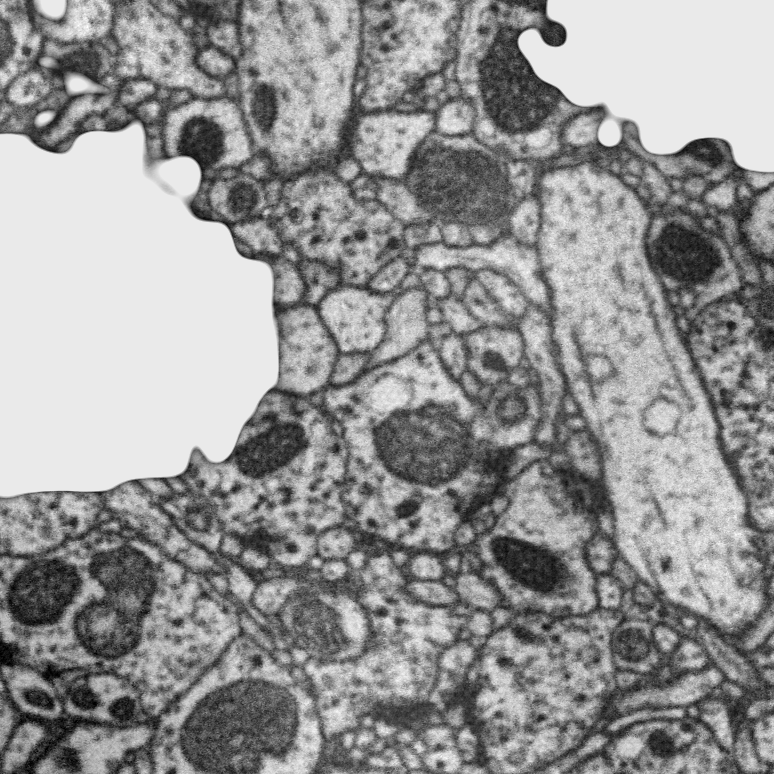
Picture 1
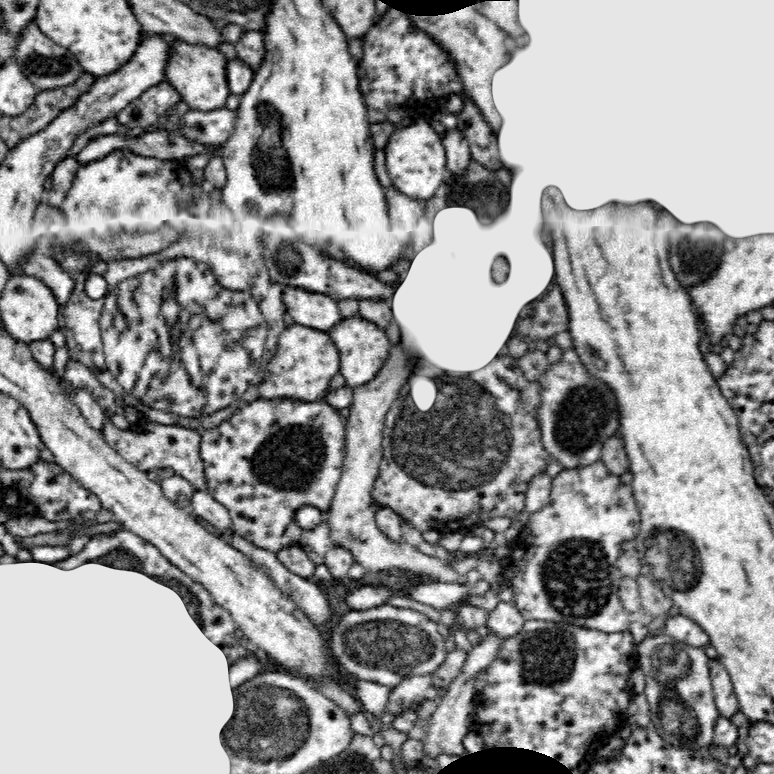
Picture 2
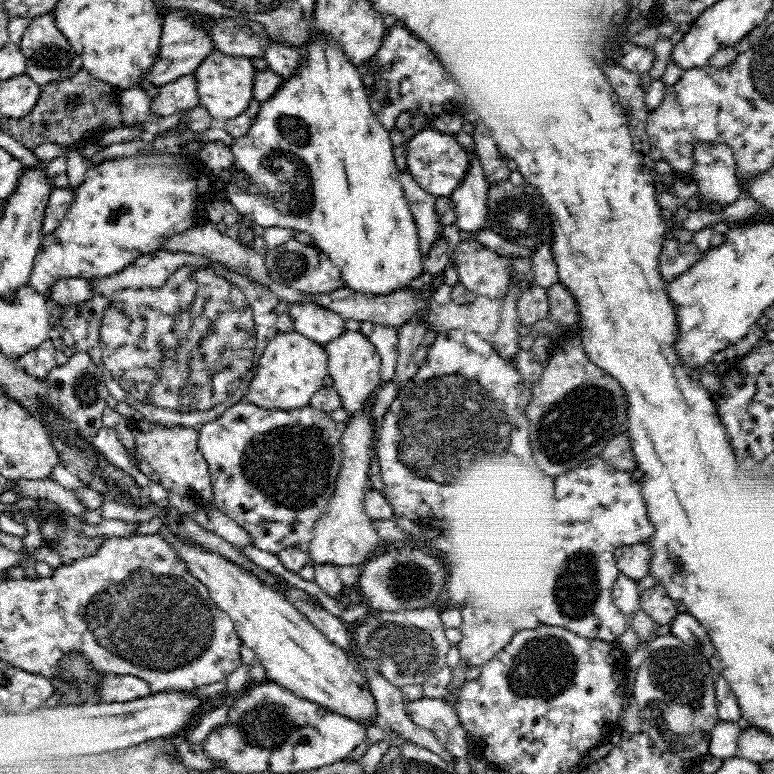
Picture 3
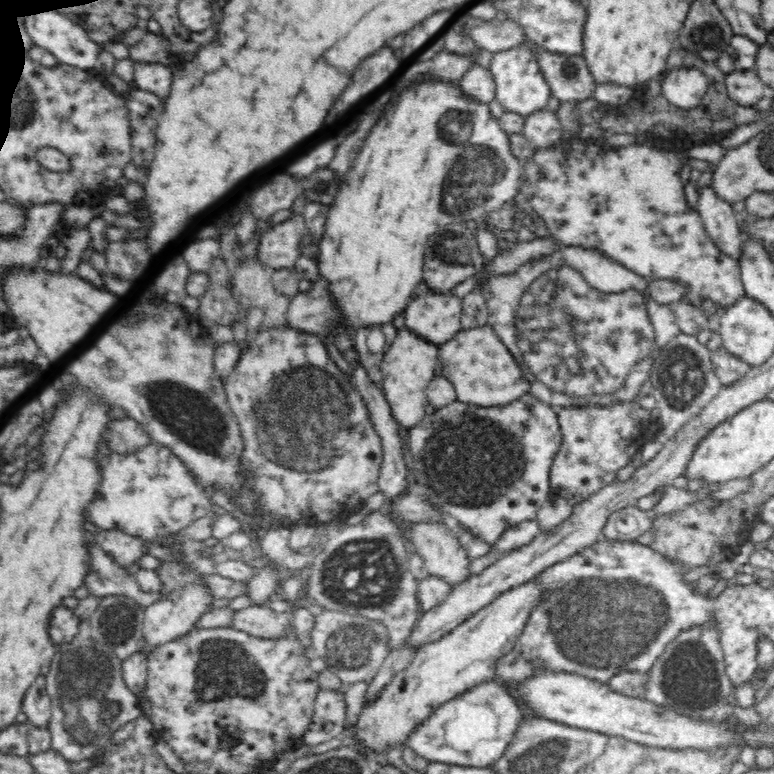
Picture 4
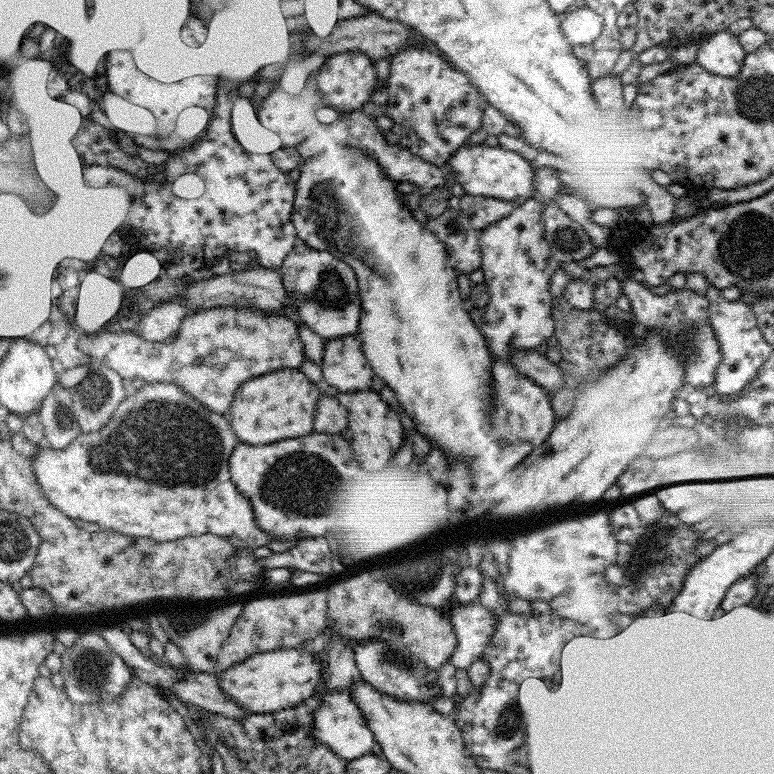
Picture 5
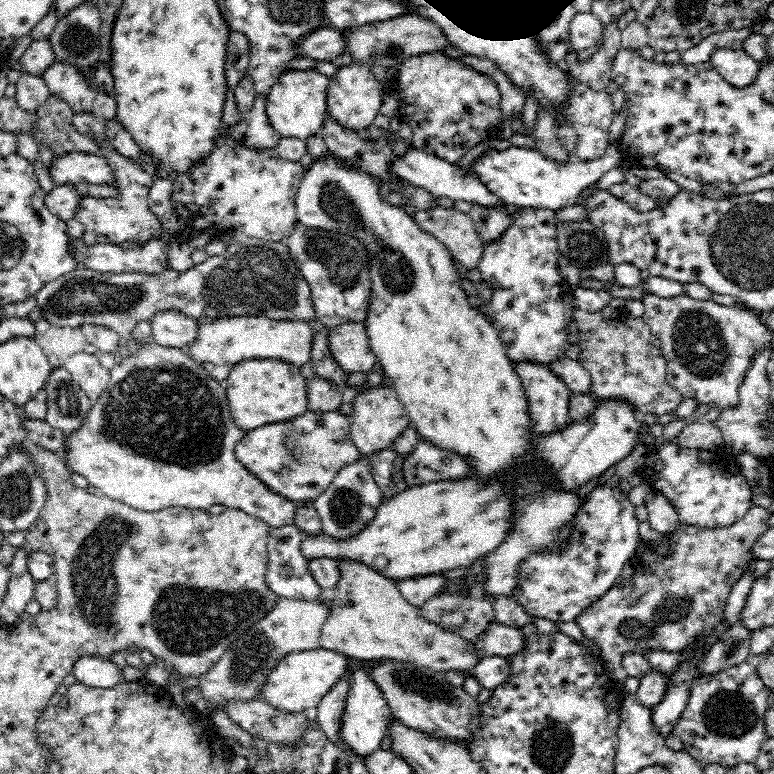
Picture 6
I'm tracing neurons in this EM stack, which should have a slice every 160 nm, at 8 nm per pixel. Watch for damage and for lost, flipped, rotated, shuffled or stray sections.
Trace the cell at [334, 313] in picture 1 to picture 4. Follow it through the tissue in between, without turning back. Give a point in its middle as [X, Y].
[406, 366]

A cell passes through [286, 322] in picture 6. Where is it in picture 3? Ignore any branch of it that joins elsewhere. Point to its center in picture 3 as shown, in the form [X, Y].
[182, 302]

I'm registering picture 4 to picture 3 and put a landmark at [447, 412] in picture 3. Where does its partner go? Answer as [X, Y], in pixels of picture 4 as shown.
[318, 404]

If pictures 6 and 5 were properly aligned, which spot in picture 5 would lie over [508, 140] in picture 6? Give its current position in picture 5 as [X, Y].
[505, 138]

